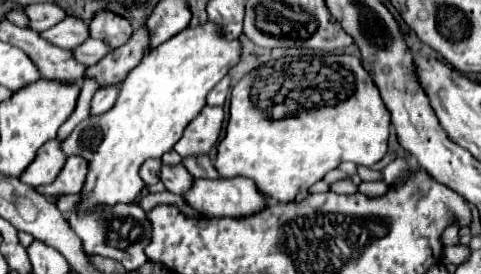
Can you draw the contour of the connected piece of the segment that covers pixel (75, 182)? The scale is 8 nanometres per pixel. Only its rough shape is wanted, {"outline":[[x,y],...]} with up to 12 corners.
{"outline":[[70,156],[52,184],[40,186],[46,198],[78,194],[88,172],[86,160]]}

